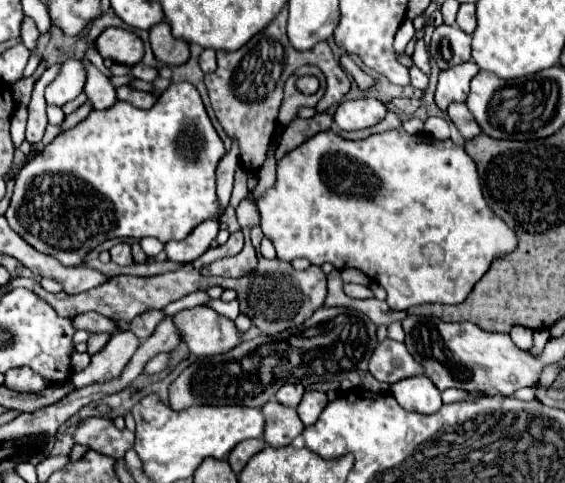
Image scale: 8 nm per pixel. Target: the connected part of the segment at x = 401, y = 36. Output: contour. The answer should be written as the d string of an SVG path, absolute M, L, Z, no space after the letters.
M406 19L402 25L400 25L400 29L398 29L398 33L396 33L396 41L394 41L394 45L404 45L404 55L406 55L406 47L408 47L408 43L414 39L414 25L412 25L412 21L410 19Z

